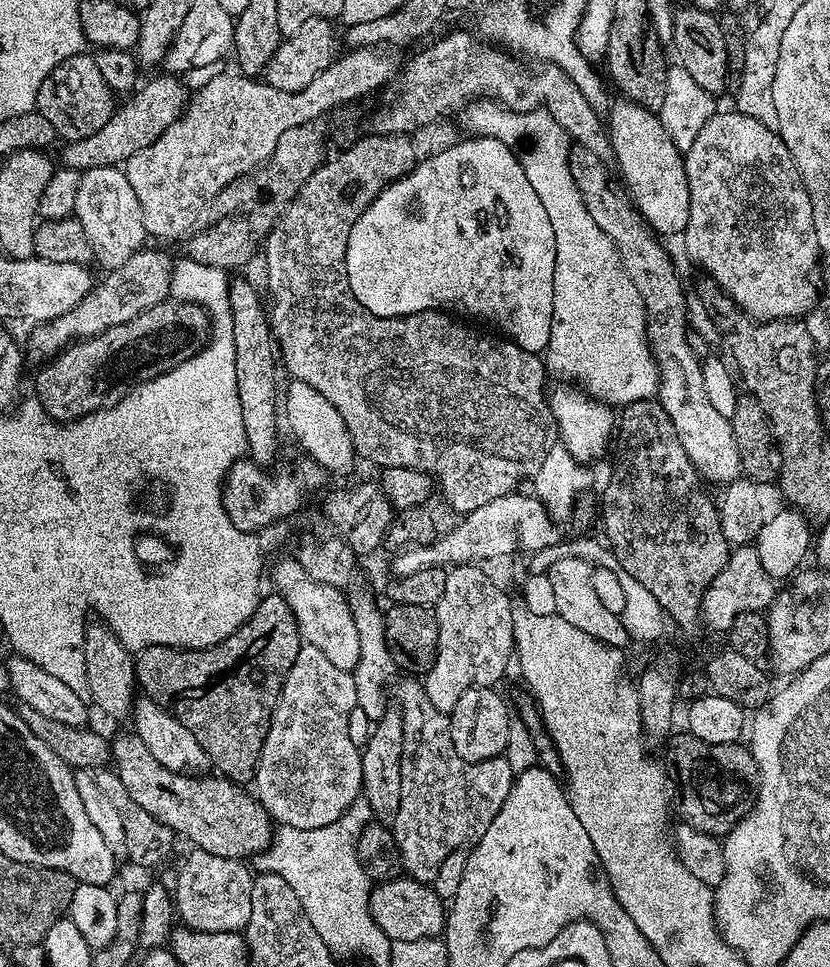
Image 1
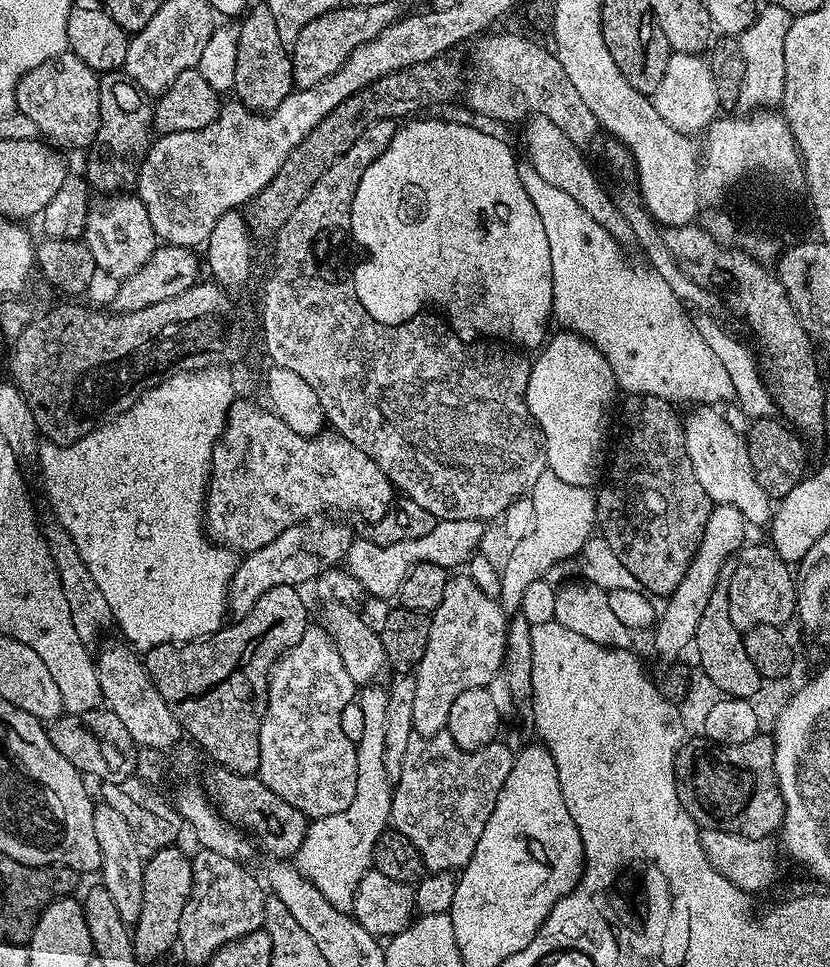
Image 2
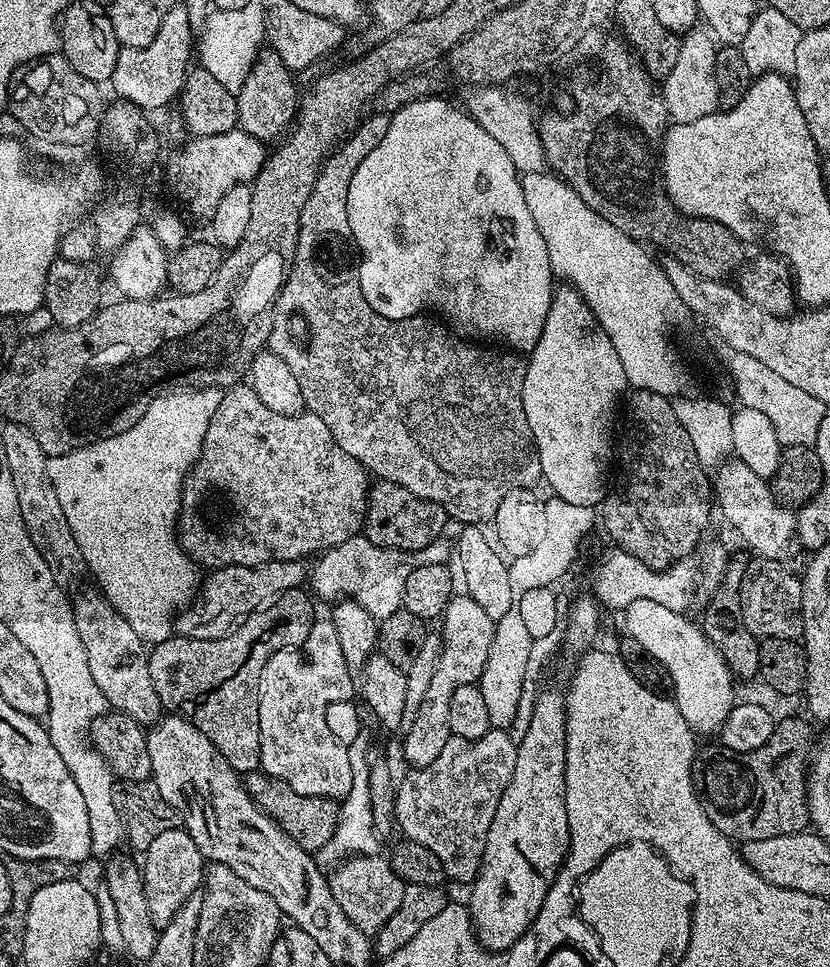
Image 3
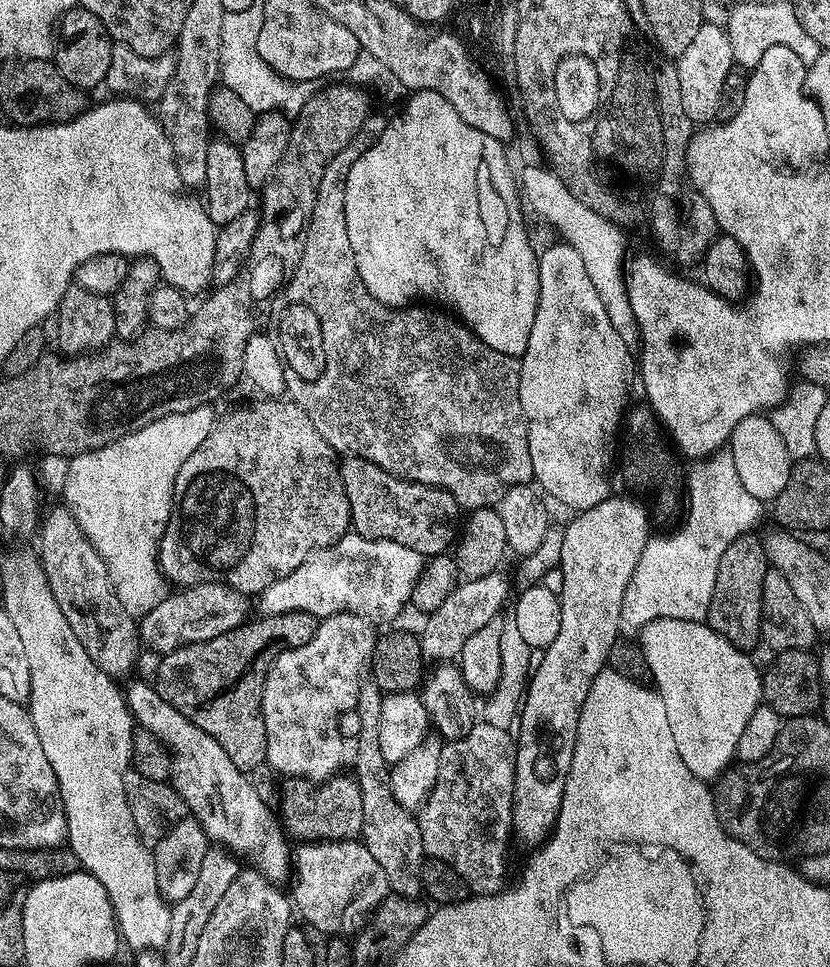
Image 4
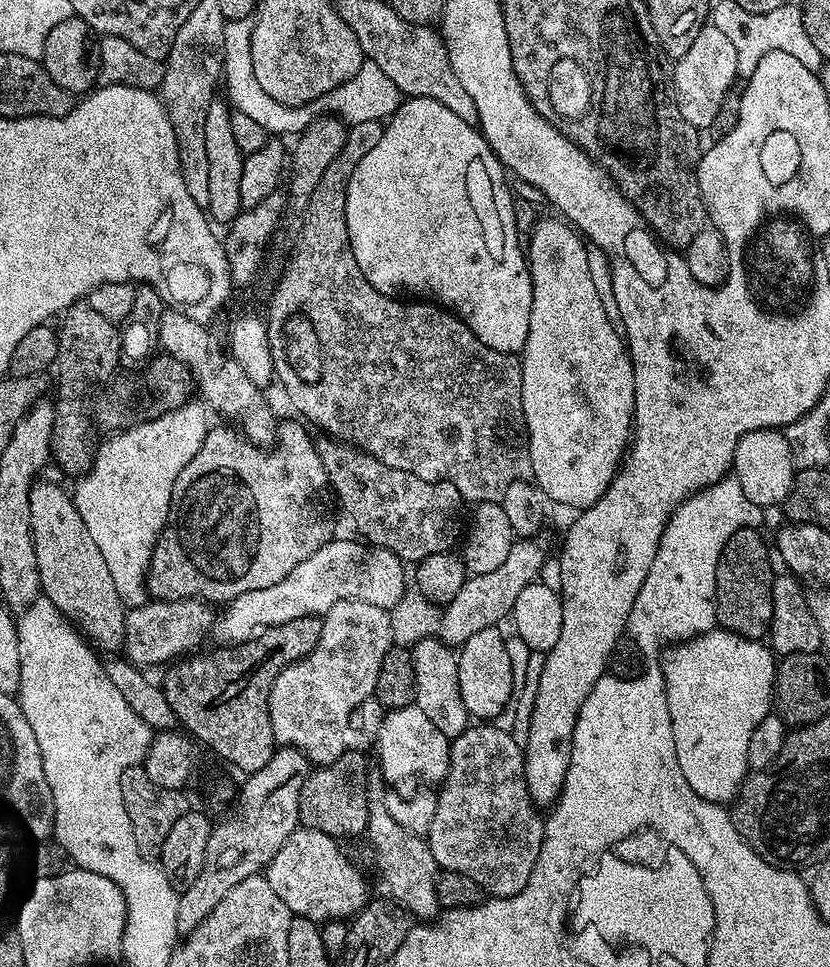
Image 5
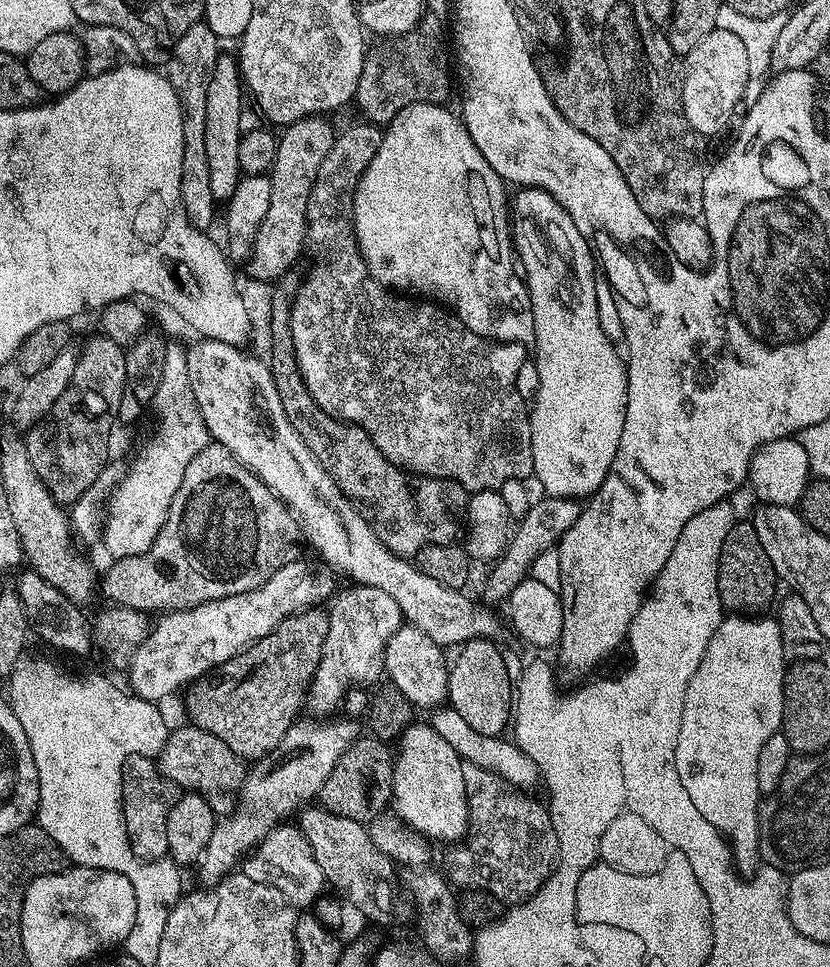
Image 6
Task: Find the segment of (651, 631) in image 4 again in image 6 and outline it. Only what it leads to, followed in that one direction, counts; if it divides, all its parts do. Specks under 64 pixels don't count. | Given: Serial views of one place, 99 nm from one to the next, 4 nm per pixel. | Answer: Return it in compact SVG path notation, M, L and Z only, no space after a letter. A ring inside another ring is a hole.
M735 614L721 619L720 628L714 638L710 638L706 654L688 683L678 730L678 746L674 754L678 778L682 778L686 794L690 794L702 818L706 818L706 822L710 822L710 826L719 830L728 841L732 855L739 865L755 865L761 859L762 793L758 786L758 754L766 743L766 738L781 731L784 722L784 636L775 619L760 619L762 618L745 618Z

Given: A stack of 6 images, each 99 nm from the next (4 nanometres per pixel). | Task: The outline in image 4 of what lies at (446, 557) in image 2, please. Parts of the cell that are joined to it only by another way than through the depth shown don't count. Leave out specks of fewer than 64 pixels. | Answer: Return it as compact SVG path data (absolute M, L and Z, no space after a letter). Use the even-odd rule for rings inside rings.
M346 534L330 548L321 548L309 555L298 570L277 579L274 587L267 593L269 613L281 610L311 612L317 618L333 616L339 612L353 612L355 616L384 620L396 616L412 598L412 587L418 571L417 557L406 548L401 548L389 540L367 540L364 536Z

